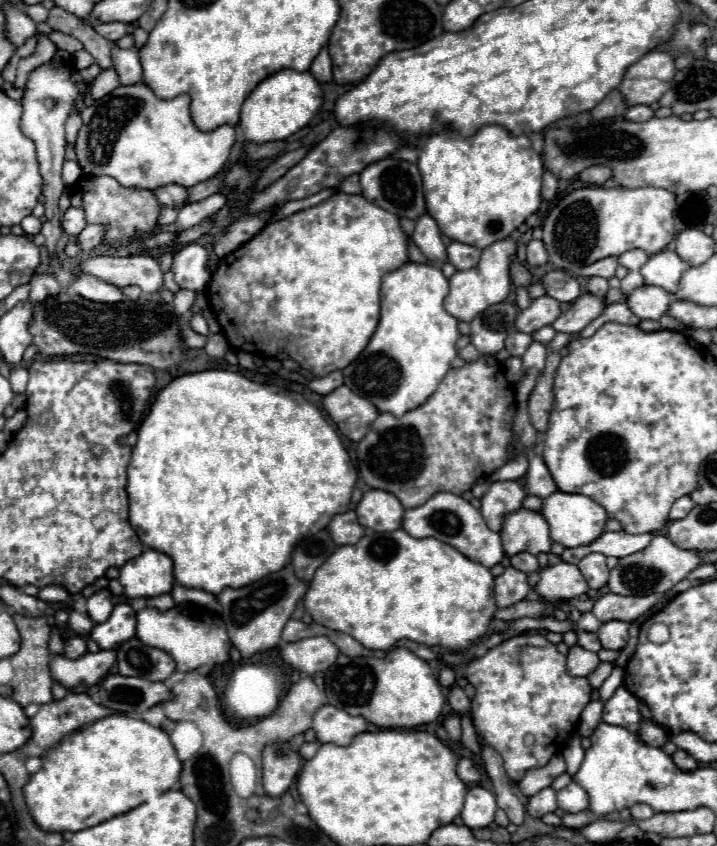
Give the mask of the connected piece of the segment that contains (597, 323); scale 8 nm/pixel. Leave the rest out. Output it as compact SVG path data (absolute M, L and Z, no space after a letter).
M624 302L612 304L612 306L606 306L604 312L602 312L592 324L588 324L578 336L580 336L580 338L590 338L598 328L602 328L602 326L608 324L608 322L618 322L618 324L638 324L640 318L636 318Z

